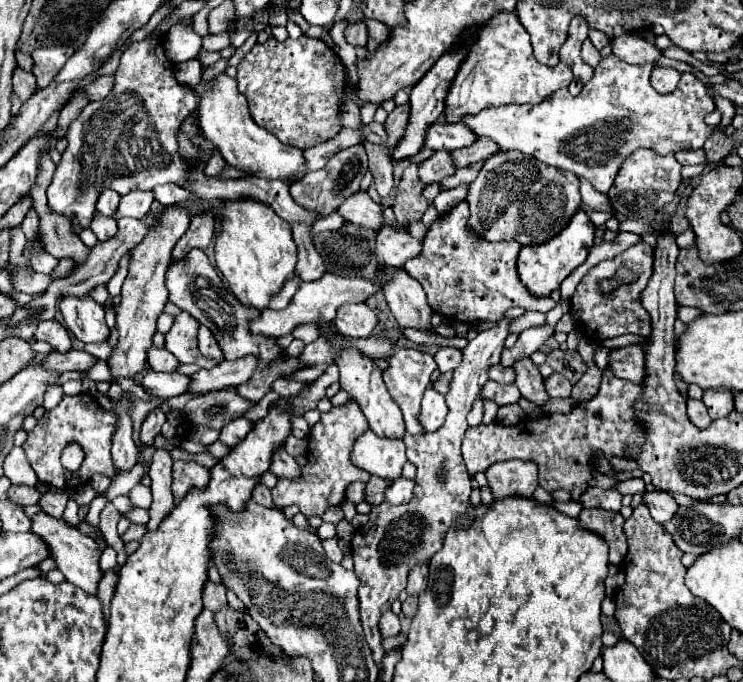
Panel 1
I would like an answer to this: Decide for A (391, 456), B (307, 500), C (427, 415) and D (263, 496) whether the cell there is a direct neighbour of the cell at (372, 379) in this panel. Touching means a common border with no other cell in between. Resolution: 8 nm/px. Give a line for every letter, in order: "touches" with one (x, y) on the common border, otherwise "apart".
A: touches (382, 437)
B: touches (362, 411)
C: apart
D: apart

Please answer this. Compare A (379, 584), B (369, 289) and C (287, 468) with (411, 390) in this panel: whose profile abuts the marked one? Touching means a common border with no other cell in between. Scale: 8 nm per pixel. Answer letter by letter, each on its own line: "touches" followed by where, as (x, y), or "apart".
A: touches (416, 435)
B: apart
C: apart

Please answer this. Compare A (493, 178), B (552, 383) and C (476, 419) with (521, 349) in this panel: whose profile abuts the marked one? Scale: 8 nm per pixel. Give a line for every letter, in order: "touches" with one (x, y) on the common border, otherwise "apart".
A: apart
B: apart
C: apart

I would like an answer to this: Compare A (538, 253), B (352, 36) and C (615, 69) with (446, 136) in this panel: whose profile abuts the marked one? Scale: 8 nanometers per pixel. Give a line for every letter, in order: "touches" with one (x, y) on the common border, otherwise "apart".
A: apart
B: apart
C: touches (469, 129)

